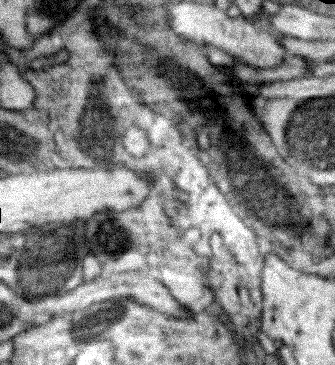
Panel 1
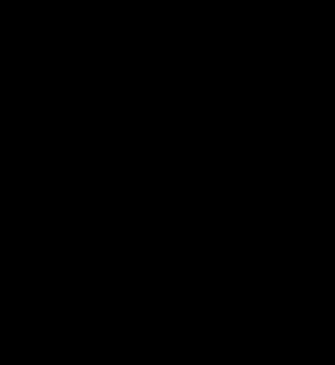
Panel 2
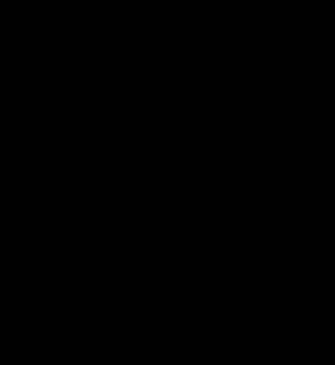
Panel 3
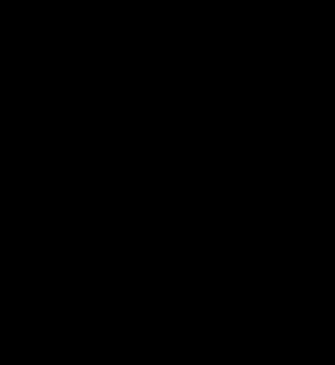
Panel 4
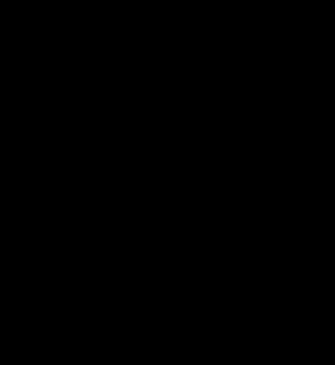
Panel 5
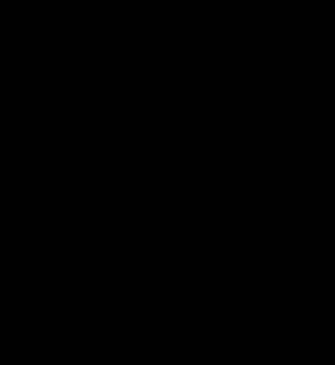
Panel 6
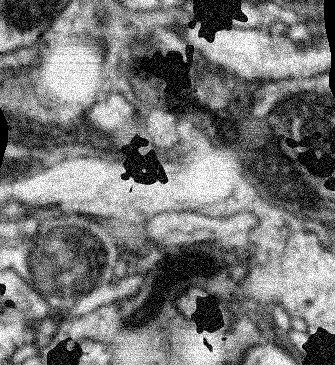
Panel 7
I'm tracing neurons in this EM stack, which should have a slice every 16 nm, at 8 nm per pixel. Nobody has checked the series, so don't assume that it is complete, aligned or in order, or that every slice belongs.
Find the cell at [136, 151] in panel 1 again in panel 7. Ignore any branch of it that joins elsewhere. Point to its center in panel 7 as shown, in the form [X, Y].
[163, 120]

